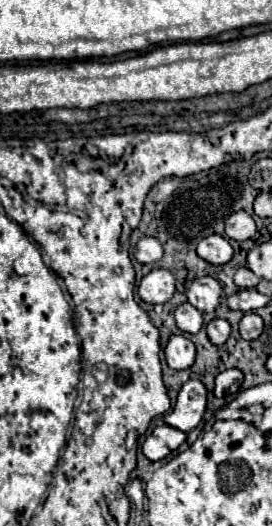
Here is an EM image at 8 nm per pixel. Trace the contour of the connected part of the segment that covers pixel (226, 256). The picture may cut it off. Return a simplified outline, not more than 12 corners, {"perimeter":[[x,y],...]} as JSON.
{"perimeter":[[221,235],[197,245],[197,255],[211,265],[225,265],[233,247]]}

